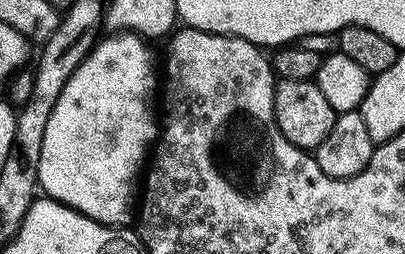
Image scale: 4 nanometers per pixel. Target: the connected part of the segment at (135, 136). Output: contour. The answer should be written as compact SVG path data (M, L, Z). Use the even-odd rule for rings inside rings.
M129 32L121 33L119 35L111 35L110 37L106 38L106 41L104 41L104 39L103 39L93 49L93 52L88 57L88 59L86 59L84 61L83 66L80 67L79 70L77 70L74 75L72 75L72 78L71 78L70 82L67 83L66 87L64 87L62 98L59 99L58 106L55 107L54 114L51 115L50 123L46 128L46 139L43 142L43 146L42 146L42 161L40 161L40 163L39 163L39 178L40 178L39 187L43 190L43 193L49 199L56 200L60 204L64 204L68 208L72 208L76 212L81 213L84 217L88 217L92 221L96 221L99 224L106 225L106 226L111 227L111 228L129 227L131 225L131 223L130 223L131 220L133 223L133 220L135 219L135 216L136 216L136 213L138 210L137 205L136 205L136 201L134 202L134 196L136 194L136 197L137 197L137 194L138 194L138 192L135 192L136 184L138 182L137 178L138 178L139 174L141 177L141 174L143 173L143 170L145 169L149 154L151 153L152 147L155 145L155 142L158 138L158 124L157 124L157 121L155 124L154 116L150 110L150 104L152 102L152 94L155 92L155 90L157 93L157 90L158 90L158 76L157 76L157 80L156 80L156 68L154 66L154 58L152 56L151 50L146 46L149 46L149 45L147 44L147 41L145 39L142 39L140 36L138 36L134 33L129 33Z

